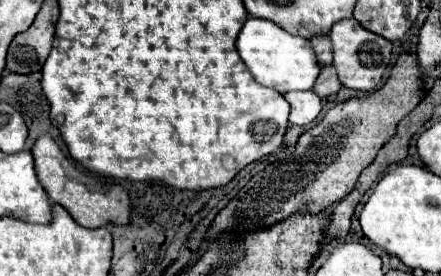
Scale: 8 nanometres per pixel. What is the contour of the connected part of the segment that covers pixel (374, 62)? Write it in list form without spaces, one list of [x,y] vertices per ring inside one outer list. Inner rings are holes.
[[[345,19],[345,21],[335,23],[335,27],[329,33],[329,39],[333,45],[331,65],[335,67],[341,85],[355,91],[373,91],[391,63],[391,43],[363,29],[355,19]]]

